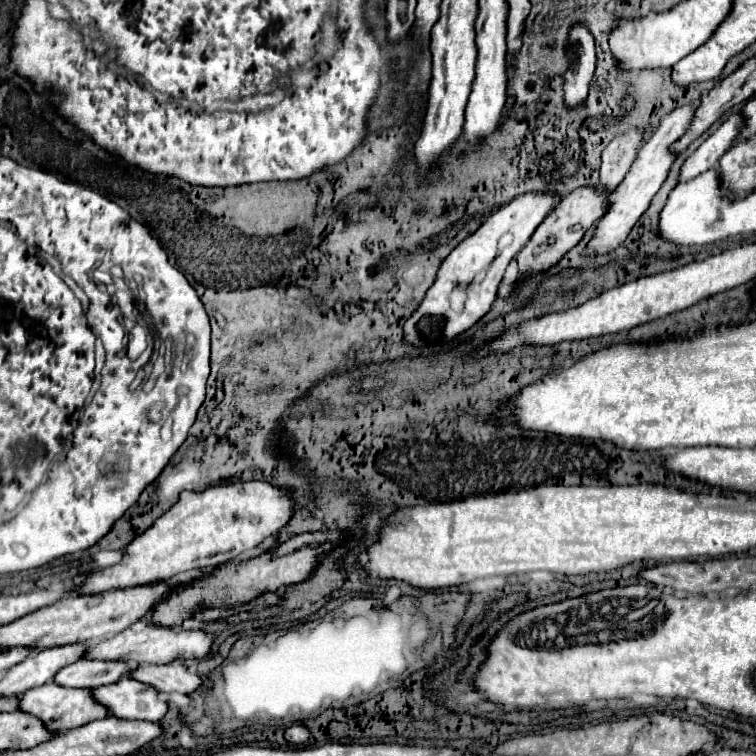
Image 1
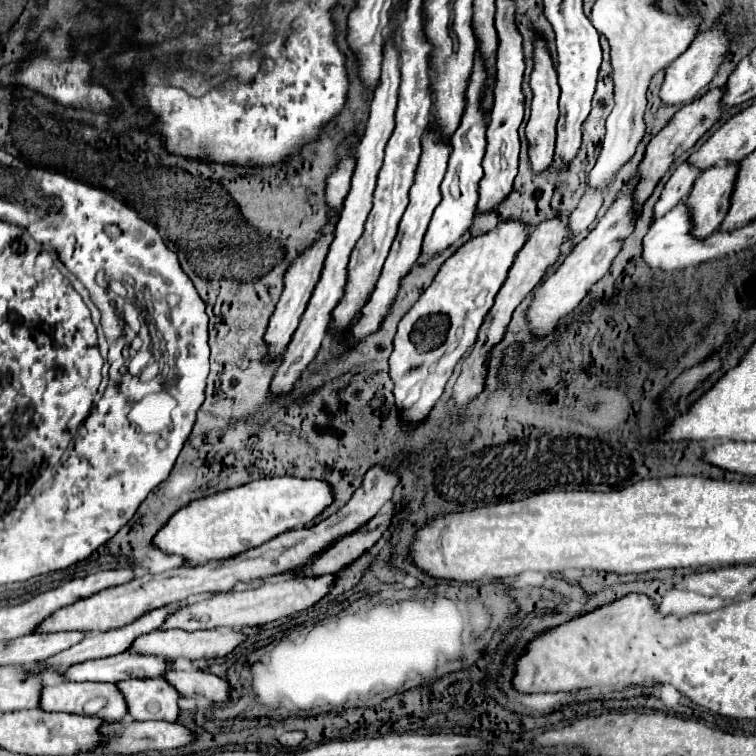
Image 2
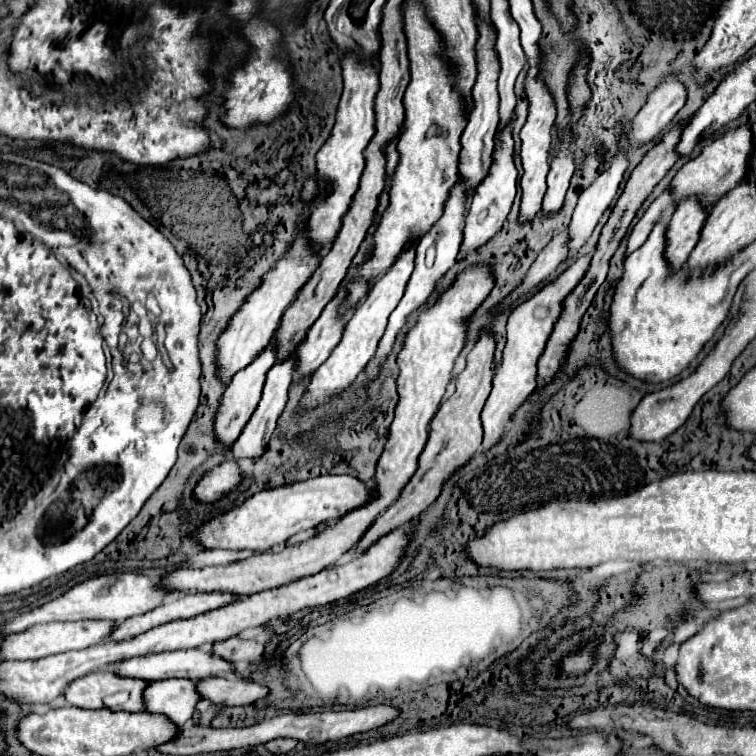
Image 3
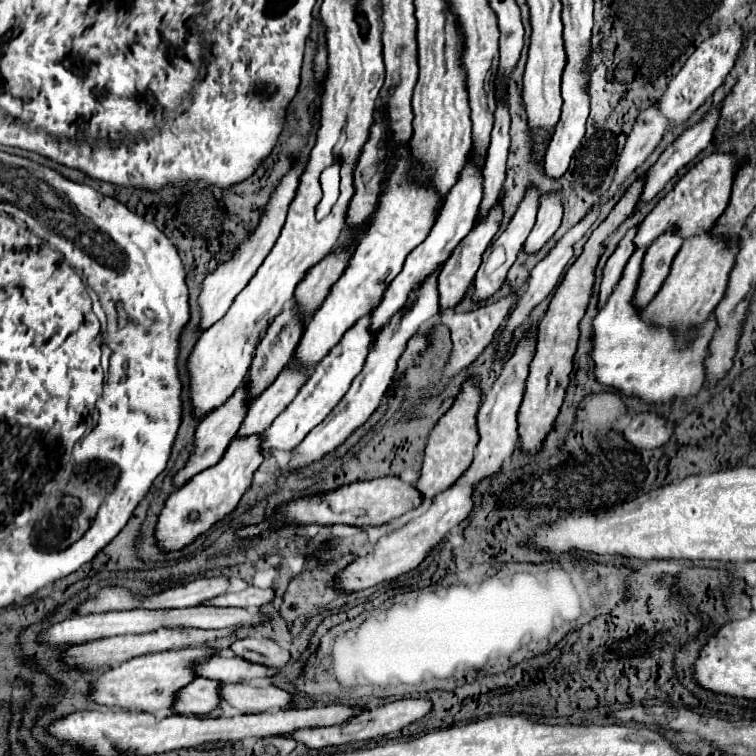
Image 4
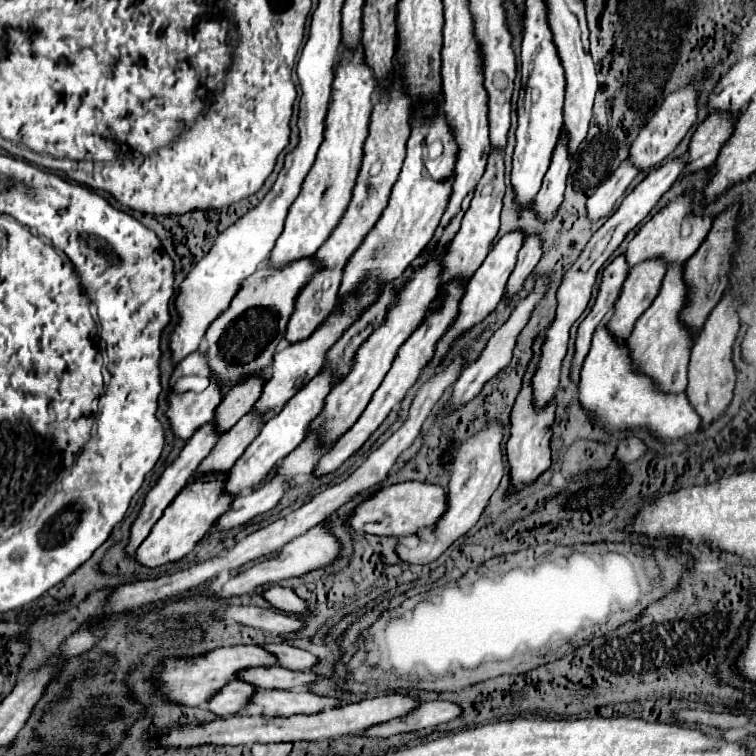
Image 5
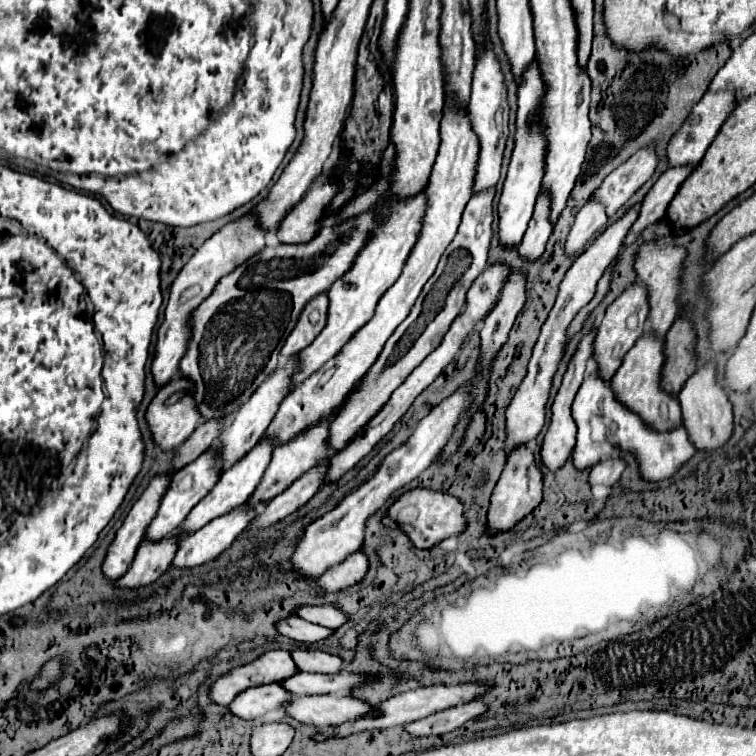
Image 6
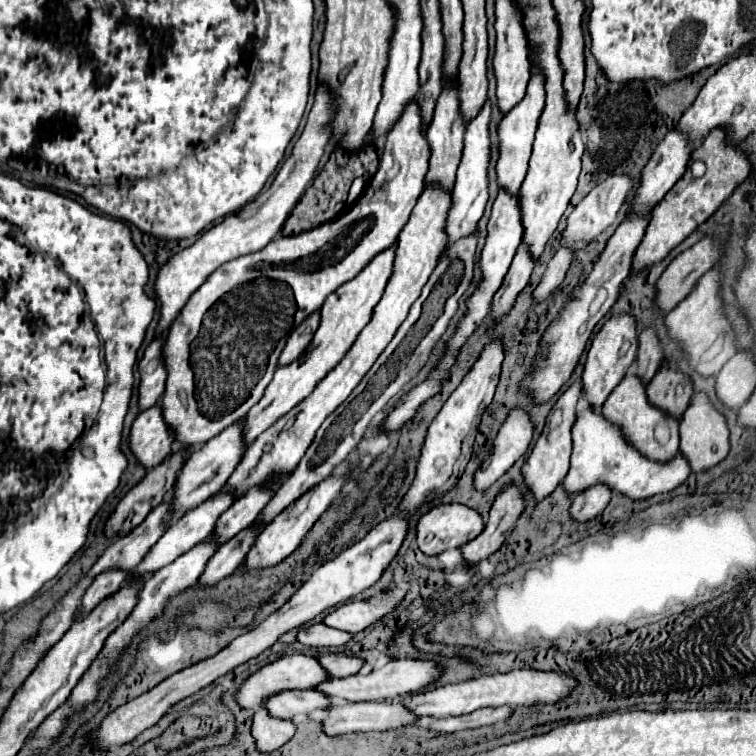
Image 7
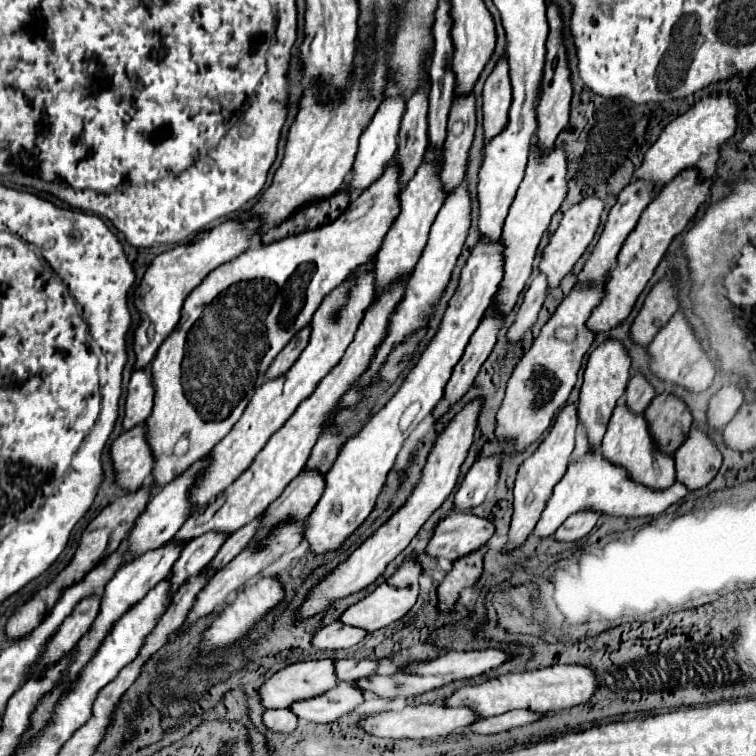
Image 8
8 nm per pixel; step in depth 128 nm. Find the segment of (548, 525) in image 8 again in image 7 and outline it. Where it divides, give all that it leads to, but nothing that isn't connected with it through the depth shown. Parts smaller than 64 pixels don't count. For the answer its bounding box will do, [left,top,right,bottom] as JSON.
[562,408,690,500]

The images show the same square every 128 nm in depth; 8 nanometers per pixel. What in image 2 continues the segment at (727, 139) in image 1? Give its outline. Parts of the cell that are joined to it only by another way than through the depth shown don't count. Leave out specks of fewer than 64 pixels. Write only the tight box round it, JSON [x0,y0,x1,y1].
[654,162,698,220]

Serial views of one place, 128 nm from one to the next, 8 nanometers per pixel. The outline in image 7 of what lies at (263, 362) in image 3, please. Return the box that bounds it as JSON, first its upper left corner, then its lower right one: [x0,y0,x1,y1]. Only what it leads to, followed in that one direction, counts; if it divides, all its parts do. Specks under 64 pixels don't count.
[78,570,126,616]

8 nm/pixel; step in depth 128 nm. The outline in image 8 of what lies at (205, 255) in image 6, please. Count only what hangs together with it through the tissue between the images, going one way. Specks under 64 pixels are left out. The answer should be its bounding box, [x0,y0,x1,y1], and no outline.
[122,370,152,430]

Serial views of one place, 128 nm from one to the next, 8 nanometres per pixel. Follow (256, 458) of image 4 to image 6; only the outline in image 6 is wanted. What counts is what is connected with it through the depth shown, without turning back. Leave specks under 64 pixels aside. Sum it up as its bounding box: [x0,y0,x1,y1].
[114,538,178,590]

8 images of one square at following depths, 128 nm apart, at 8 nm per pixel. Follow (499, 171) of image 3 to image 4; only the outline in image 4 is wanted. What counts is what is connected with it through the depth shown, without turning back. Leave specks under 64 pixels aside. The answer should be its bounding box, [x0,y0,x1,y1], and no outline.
[438,206,502,312]

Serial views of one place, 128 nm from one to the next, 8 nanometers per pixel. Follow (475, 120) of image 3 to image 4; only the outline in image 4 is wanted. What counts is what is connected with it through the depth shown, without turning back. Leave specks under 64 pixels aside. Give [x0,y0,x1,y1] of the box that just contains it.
[370,160,482,346]

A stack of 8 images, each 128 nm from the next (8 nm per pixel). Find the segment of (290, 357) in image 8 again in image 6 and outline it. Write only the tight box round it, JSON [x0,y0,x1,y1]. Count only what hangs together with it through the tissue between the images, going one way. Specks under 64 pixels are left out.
[282,294,328,358]

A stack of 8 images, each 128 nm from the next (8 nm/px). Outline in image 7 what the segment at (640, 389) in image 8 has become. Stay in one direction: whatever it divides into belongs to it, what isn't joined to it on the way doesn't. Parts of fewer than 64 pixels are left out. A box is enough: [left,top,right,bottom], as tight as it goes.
[636,330,662,386]

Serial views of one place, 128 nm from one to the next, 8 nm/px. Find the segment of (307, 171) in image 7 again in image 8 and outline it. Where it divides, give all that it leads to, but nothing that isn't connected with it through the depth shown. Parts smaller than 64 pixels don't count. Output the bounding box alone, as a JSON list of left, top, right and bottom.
[134,220,260,370]

